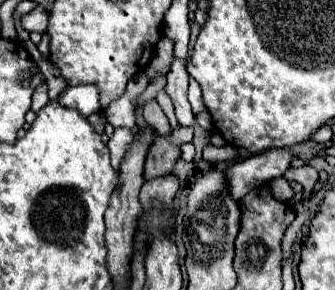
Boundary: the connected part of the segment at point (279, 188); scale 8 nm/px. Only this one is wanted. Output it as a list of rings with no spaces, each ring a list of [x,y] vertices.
[[[280,176],[280,178],[274,178],[274,180],[270,182],[270,192],[272,192],[272,196],[278,198],[280,202],[292,202],[292,196],[294,196],[290,184],[288,184],[282,176]]]

